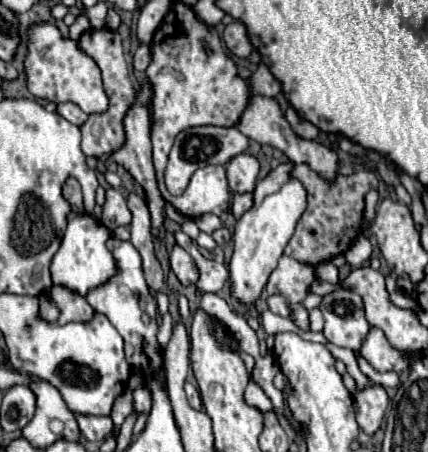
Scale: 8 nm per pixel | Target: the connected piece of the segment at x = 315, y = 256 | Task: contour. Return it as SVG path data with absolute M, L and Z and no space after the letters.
M296 164L292 176L298 178L308 190L308 208L298 220L296 232L290 238L284 254L306 264L320 264L330 260L336 254L344 254L348 246L356 240L362 226L364 194L378 186L378 178L370 170L354 172L352 176L338 174L334 180L326 180L320 174L314 174L310 166Z

